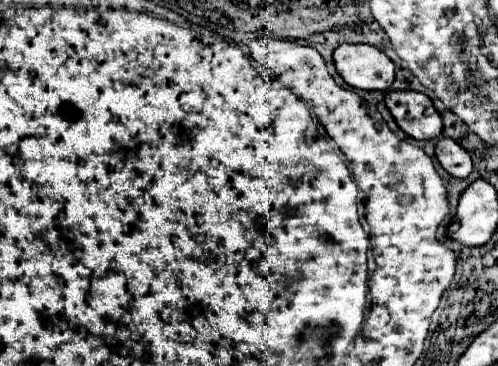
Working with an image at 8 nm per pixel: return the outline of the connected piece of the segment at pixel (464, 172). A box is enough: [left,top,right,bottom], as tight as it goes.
[435,137,473,179]

